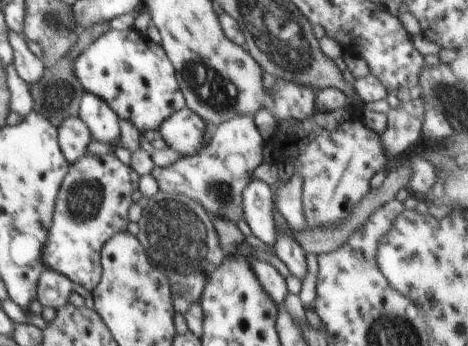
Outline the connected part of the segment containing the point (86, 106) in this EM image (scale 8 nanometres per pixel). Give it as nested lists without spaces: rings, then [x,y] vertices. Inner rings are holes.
[[[92,92],[84,93],[78,117],[87,125],[93,139],[120,145],[119,117]]]

